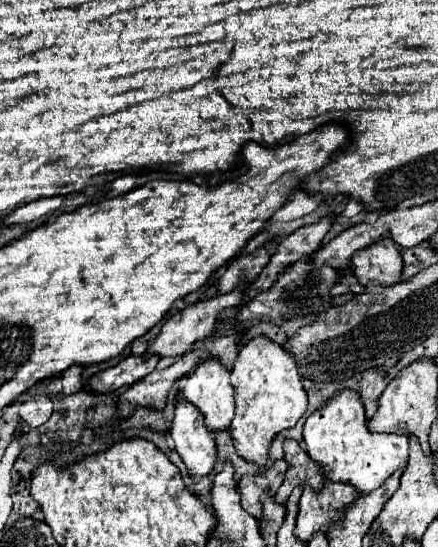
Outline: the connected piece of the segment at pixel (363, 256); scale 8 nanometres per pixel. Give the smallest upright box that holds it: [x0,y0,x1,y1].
[352,238,402,286]

